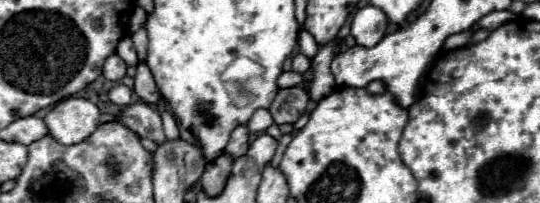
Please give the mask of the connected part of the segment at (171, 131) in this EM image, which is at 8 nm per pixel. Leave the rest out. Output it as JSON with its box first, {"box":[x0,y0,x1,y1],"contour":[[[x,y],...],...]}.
{"box":[158,100,180,142],"contour":[[[160,100],[160,102],[158,102],[158,108],[160,108],[160,112],[162,112],[162,122],[164,122],[164,134],[166,134],[166,138],[168,138],[170,142],[180,140],[176,120],[174,120],[174,116],[166,110],[166,102],[164,102],[164,100]]]}

